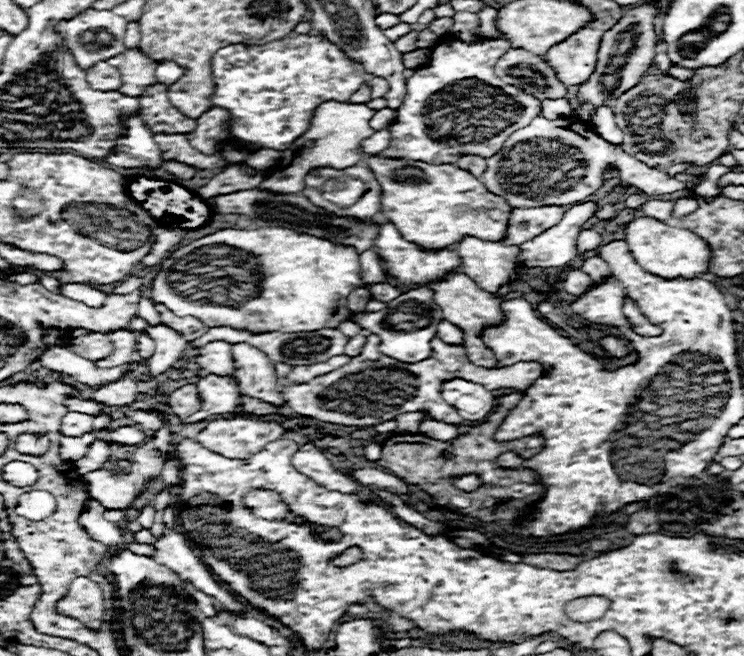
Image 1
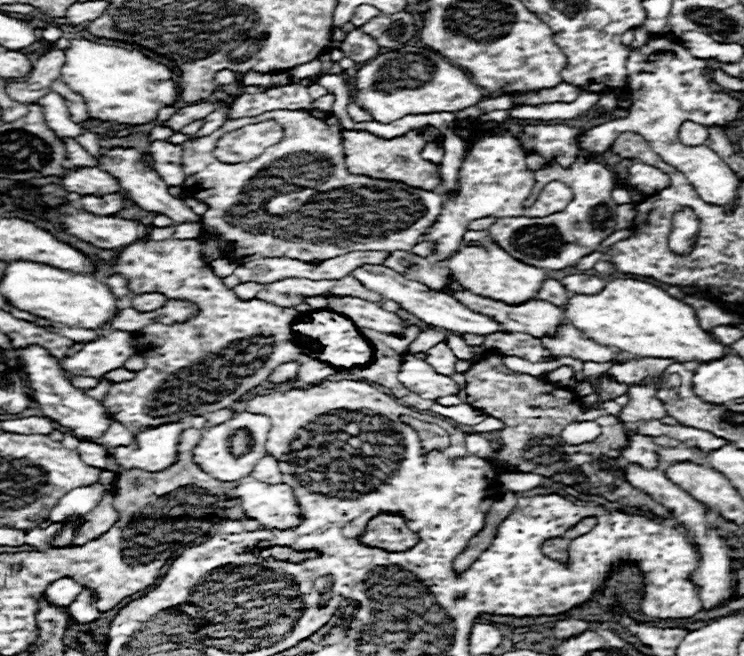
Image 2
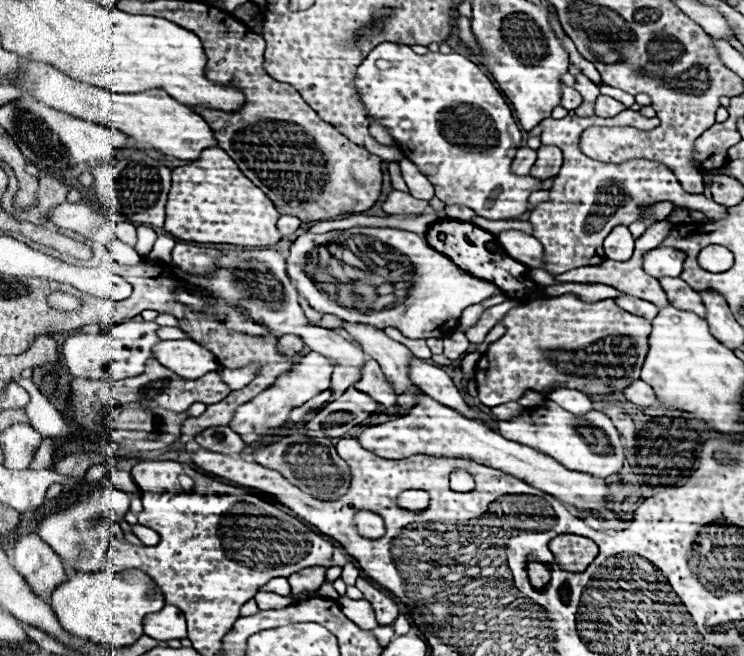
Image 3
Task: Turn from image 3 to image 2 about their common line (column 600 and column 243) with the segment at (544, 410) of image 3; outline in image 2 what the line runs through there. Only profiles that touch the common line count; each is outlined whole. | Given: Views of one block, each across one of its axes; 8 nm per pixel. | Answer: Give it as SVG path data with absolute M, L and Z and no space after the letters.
M242 412L220 426L202 430L200 444L196 444L196 448L192 450L194 464L198 464L198 468L204 468L204 472L208 472L210 476L216 476L216 480L222 482L240 480L252 472L260 456L266 456L264 444L268 430L270 430L270 420L262 414L250 414L250 412Z

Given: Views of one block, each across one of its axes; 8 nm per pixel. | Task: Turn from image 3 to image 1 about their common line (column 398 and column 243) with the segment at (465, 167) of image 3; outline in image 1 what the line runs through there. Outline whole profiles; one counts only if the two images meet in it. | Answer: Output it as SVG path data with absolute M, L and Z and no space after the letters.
M306 34L288 36L284 40L274 40L264 46L230 44L226 48L220 48L212 58L212 78L212 104L230 112L230 140L226 144L238 144L242 148L248 148L250 152L256 152L260 148L288 150L290 144L308 130L312 112L322 102L348 102L350 94L368 80L362 64L350 62L334 44L328 44L328 40Z

